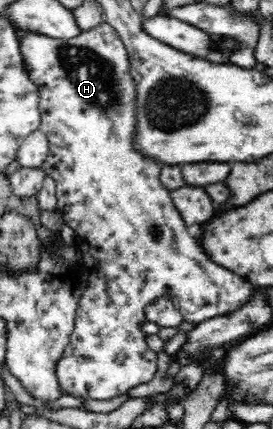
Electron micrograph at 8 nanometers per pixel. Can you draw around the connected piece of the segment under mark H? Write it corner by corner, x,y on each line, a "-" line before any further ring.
103,21
99,26
93,27
87,32
82,32
79,36
70,39
49,38
48,36
41,36
40,34
33,34
29,32
20,32
17,30
19,36
19,44
21,47
21,55
23,55
23,63
27,67
27,73
31,81
37,85
39,89
39,107
41,114
41,124
39,129
47,135
49,139
49,156
43,162
44,173
51,176
56,182
56,210
59,211
67,225
69,225
74,233
83,240
84,250
81,252
81,260
78,263
85,264
91,268
87,273
88,283
83,288
83,292
79,301
79,308
74,324
74,332
70,338
69,345
65,348
61,361
57,362
57,379
61,386
64,395
69,395
75,398
91,399
91,400
111,400
116,396
127,394
129,390
151,382
155,373
157,372
157,356
151,350
146,342
146,334
141,330
141,325
146,322
146,315
144,309
149,306
156,298
165,297
172,301
174,308
179,310
182,318
187,323
199,324
215,318
235,312
241,309
253,294
256,287
247,279
235,274
233,271
215,263
199,244
195,233
187,230
187,225
182,219
180,212
171,200
171,191
159,179
163,163
159,159
143,155
141,151
135,149
135,130
137,130
137,89
135,89
135,79
131,75
131,61
129,61
129,53
125,49
125,43
121,40
118,32
109,23

